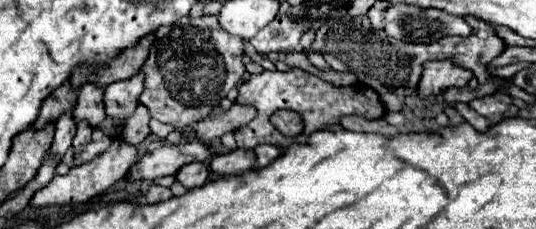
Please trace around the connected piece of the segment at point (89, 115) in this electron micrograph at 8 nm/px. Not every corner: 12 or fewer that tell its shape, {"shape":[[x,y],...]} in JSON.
{"shape":[[94,84],[80,88],[76,122],[96,128],[106,118],[102,94]]}

